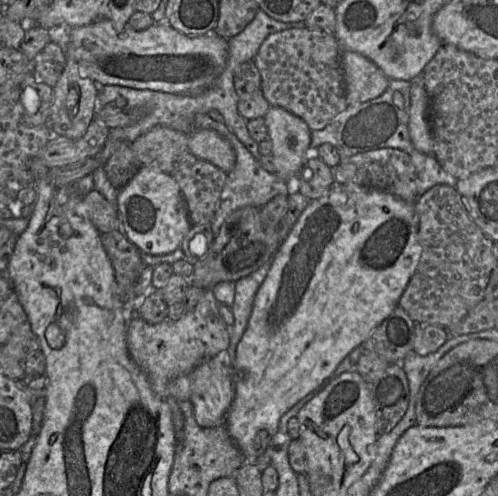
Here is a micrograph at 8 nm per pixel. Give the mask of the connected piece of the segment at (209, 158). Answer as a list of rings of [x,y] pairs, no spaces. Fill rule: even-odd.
[[[198,129],[188,137],[189,152],[220,168],[227,174],[233,170],[236,162],[231,144],[217,132]]]

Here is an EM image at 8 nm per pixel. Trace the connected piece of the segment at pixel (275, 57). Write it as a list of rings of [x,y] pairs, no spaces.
[[[304,27],[270,34],[254,58],[264,97],[270,106],[281,107],[301,118],[311,131],[325,128],[348,107],[342,53],[334,33]]]

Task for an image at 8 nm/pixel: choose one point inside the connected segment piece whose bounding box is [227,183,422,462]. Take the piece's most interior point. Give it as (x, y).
(342, 269)

